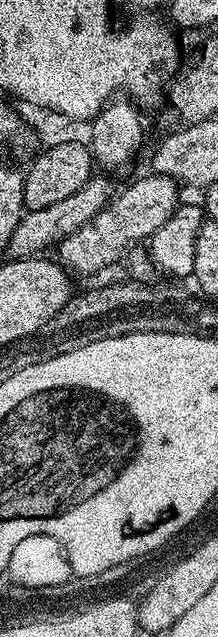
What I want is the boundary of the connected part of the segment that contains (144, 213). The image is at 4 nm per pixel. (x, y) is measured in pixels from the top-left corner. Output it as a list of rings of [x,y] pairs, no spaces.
[[[147,172],[144,178],[139,178],[136,182],[131,182],[123,191],[116,193],[112,197],[109,205],[99,213],[93,221],[85,224],[85,228],[81,228],[77,232],[70,234],[63,242],[58,243],[57,255],[58,261],[66,266],[72,275],[78,274],[95,274],[98,270],[103,270],[106,266],[111,266],[115,261],[122,259],[136,244],[142,240],[150,239],[153,232],[157,232],[157,228],[161,228],[161,224],[165,224],[165,220],[169,220],[169,216],[173,216],[173,212],[181,204],[179,198],[180,187],[169,176]]]

